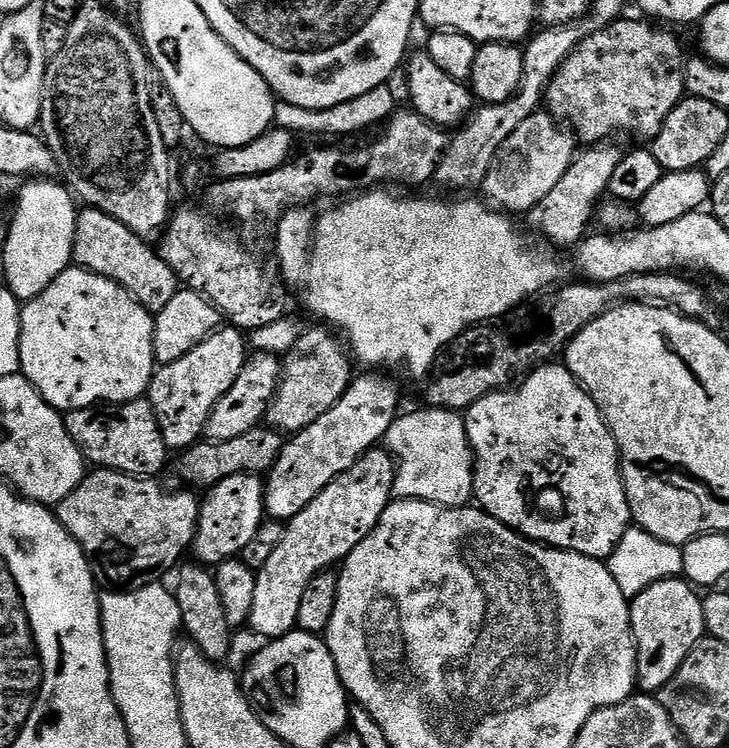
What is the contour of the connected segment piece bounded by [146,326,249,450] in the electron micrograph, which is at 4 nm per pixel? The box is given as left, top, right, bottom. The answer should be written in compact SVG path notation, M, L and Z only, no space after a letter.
M221 326L198 346L194 346L194 350L178 358L178 362L157 367L152 375L146 399L154 406L162 438L169 450L191 448L203 437L214 406L226 394L226 390L234 386L238 374L242 374L249 355L244 340L245 333L240 329Z

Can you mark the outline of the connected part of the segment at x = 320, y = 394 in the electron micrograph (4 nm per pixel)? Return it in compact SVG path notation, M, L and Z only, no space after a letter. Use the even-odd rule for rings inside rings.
M316 327L320 328L302 333L293 342L292 349L282 356L280 385L268 406L266 420L284 434L295 434L310 426L310 422L318 422L318 418L322 418L322 414L326 414L326 410L346 394L354 379L349 349L339 339L336 341L327 327Z

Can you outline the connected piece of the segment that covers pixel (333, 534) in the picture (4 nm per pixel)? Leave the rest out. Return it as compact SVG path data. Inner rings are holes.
M377 446L367 452L361 460L354 462L354 466L350 466L348 472L334 478L334 482L330 482L330 486L326 486L326 490L322 490L322 494L318 494L318 498L314 498L314 502L310 502L306 510L302 510L302 514L284 524L282 543L274 550L274 554L270 554L266 566L257 571L254 607L250 609L247 623L249 629L253 628L258 635L268 636L264 638L273 641L296 628L298 609L302 607L302 593L306 586L310 586L310 582L318 574L335 569L351 554L354 546L358 546L358 542L362 542L362 538L366 538L366 534L374 530L378 518L382 518L382 514L394 499L392 487L395 477L396 466L391 455L383 447Z

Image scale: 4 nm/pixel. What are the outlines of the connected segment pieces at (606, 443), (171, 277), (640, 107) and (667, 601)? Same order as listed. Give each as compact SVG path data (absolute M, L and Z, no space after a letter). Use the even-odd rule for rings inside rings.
M549 362L539 368L533 368L524 378L525 380L520 385L517 383L511 390L492 392L490 395L482 397L478 402L474 402L474 406L470 406L466 410L464 425L466 426L468 441L472 447L472 459L474 461L472 491L475 503L484 511L489 512L498 522L502 522L508 528L513 528L521 536L527 536L528 539L536 541L537 544L550 548L565 548L567 552L577 552L586 558L607 561L608 556L614 554L614 546L618 546L618 542L622 542L622 534L626 534L626 530L633 523L632 508L628 505L628 495L624 489L620 451L615 438L612 436L612 431L608 428L608 423L604 421L604 415L600 413L598 406L593 402L592 395L580 385L575 376L572 375L572 371L563 363ZM556 491L560 491L560 496L564 499L564 513L551 520L550 517L544 516L543 510L540 509L540 492Z
M84 206L76 213L72 264L118 282L147 312L155 314L166 310L170 298L181 291L182 285L174 270L166 266L159 251L148 244L151 243L145 237L134 234L130 226L122 226L118 218L110 218L110 214L102 210Z
M621 18L613 20L604 28L589 31L575 50L561 62L559 70L548 83L547 111L557 120L567 122L581 145L595 146L611 141L615 132L629 132L634 139L640 140L636 142L651 142L656 139L658 130L662 130L662 122L670 118L670 110L674 110L674 106L685 99L686 55L679 38L667 32L672 31L667 27L655 28L652 25L655 23L639 19Z
M683 578L654 582L650 590L631 597L632 637L636 643L636 682L644 694L656 694L686 662L690 650L703 640L702 596Z

